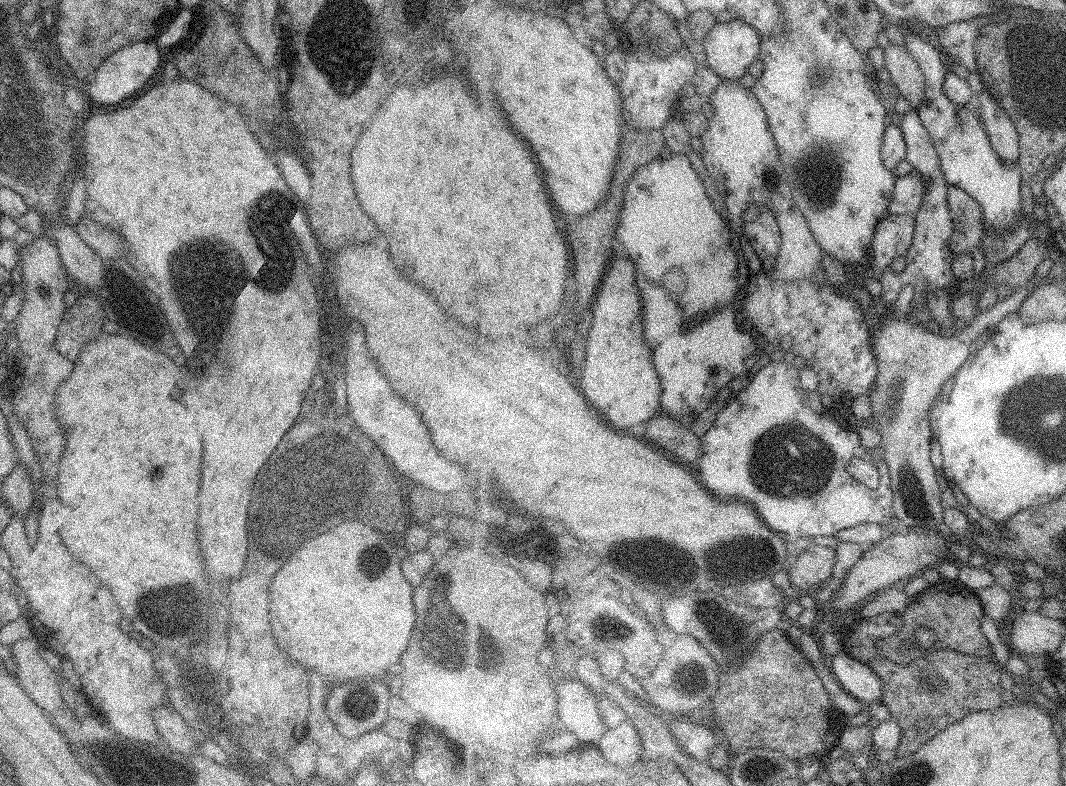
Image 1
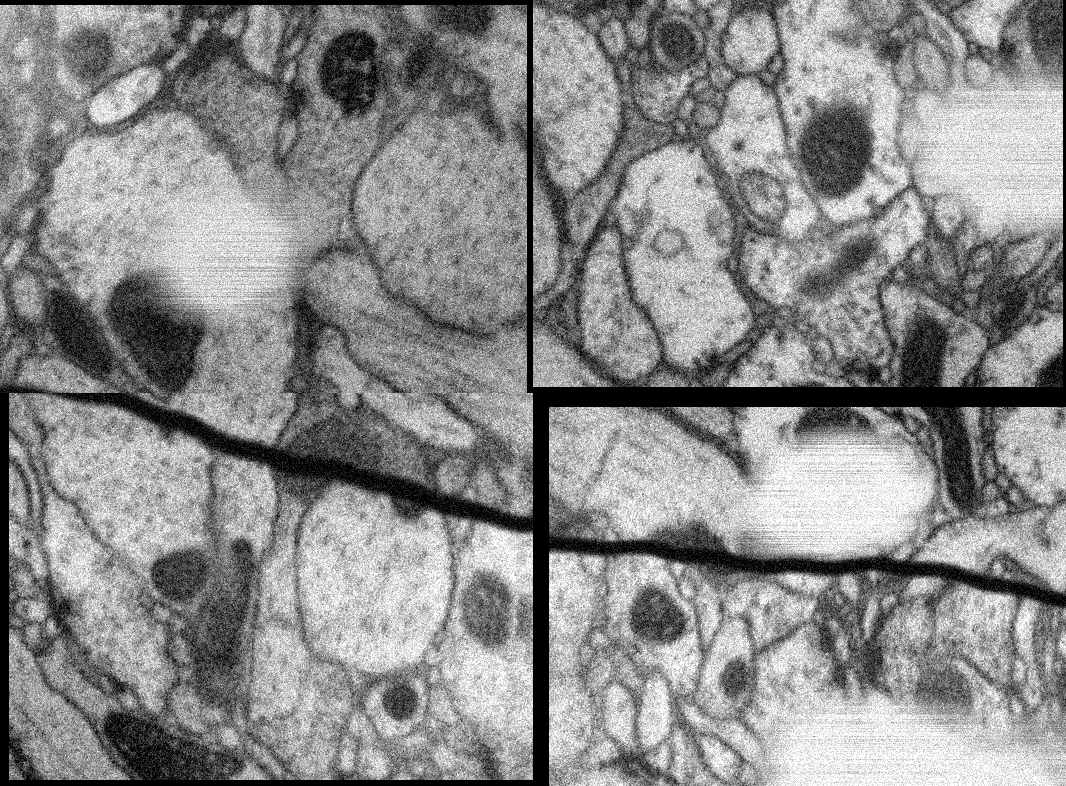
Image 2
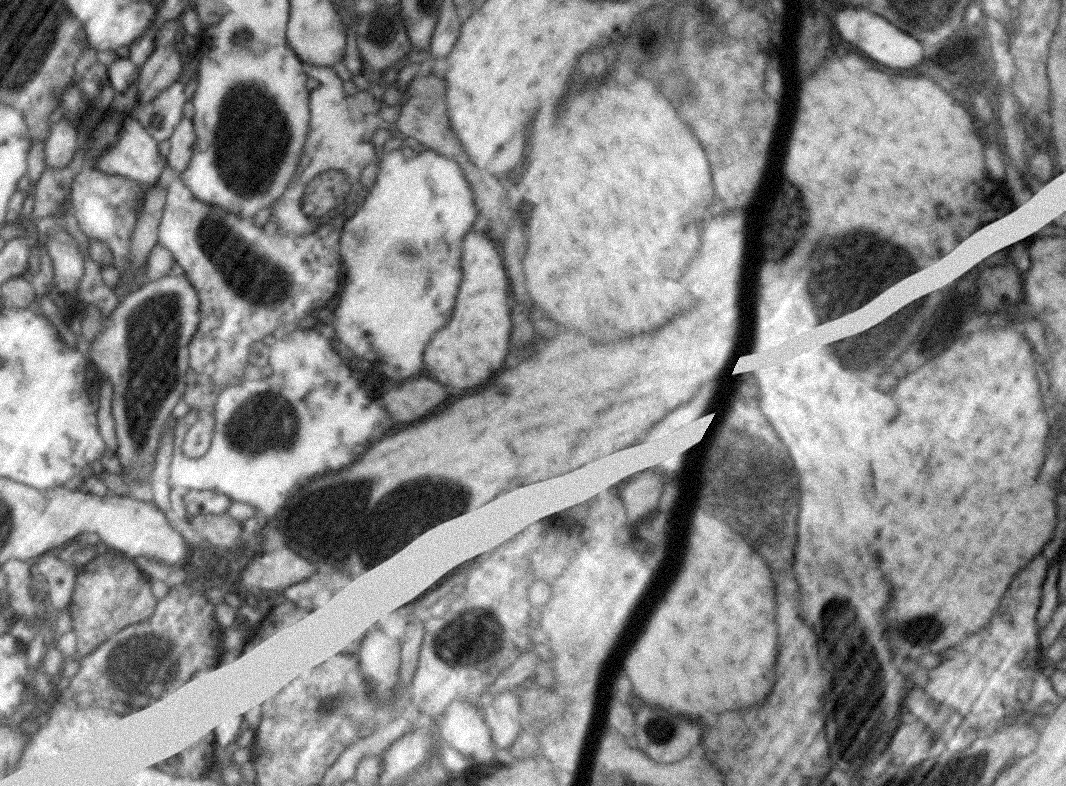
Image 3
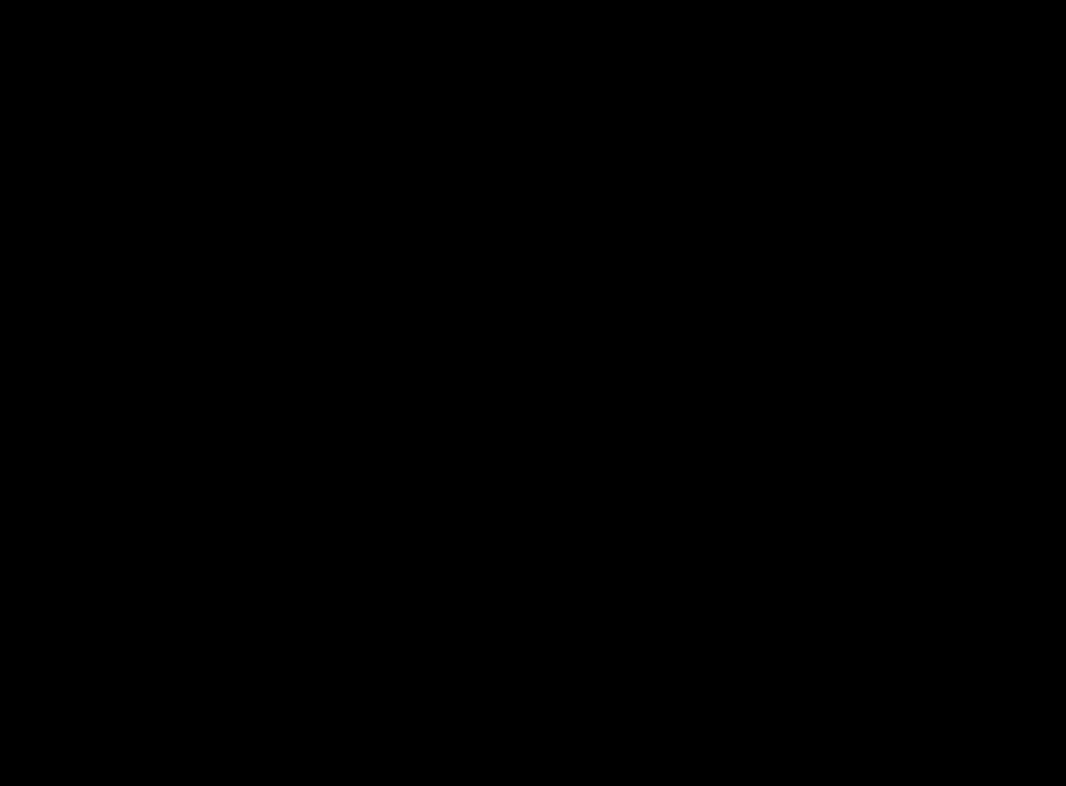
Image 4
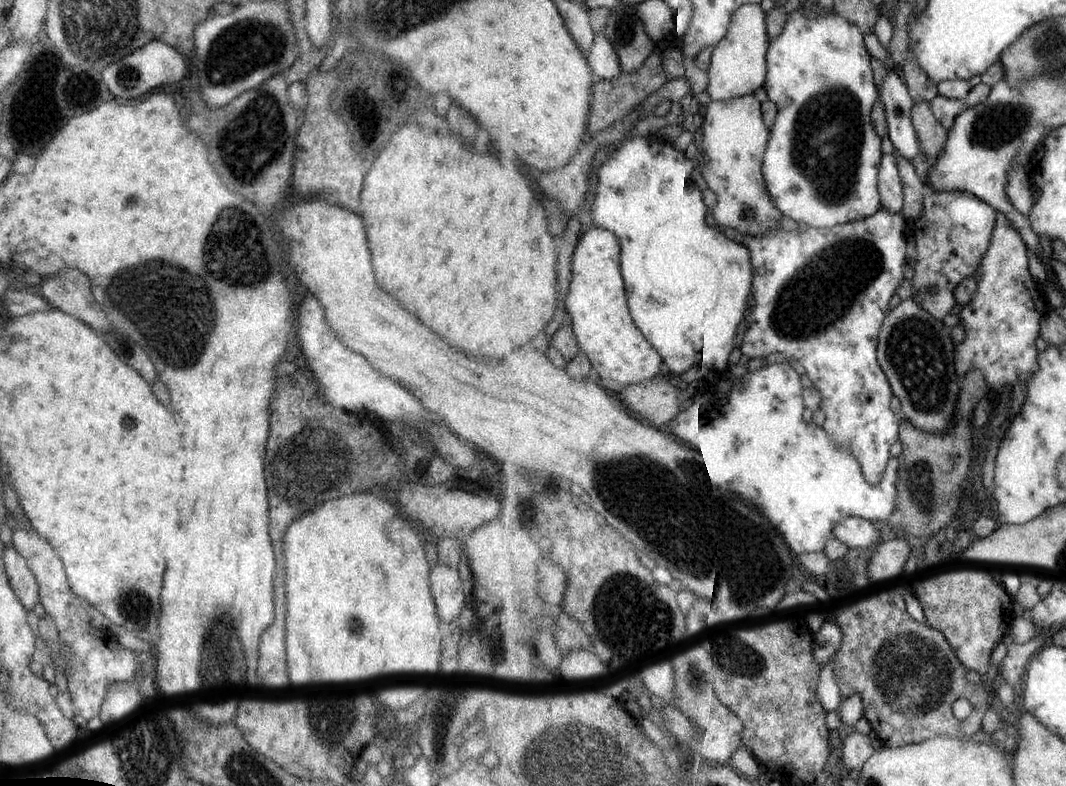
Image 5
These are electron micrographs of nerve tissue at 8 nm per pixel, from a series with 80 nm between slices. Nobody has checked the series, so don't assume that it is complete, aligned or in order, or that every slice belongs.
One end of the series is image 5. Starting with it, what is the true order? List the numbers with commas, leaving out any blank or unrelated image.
5, 3, 2, 1

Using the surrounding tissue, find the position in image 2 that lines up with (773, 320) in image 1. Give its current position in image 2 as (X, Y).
(780, 285)

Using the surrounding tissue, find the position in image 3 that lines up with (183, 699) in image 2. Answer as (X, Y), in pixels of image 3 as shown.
(902, 741)

